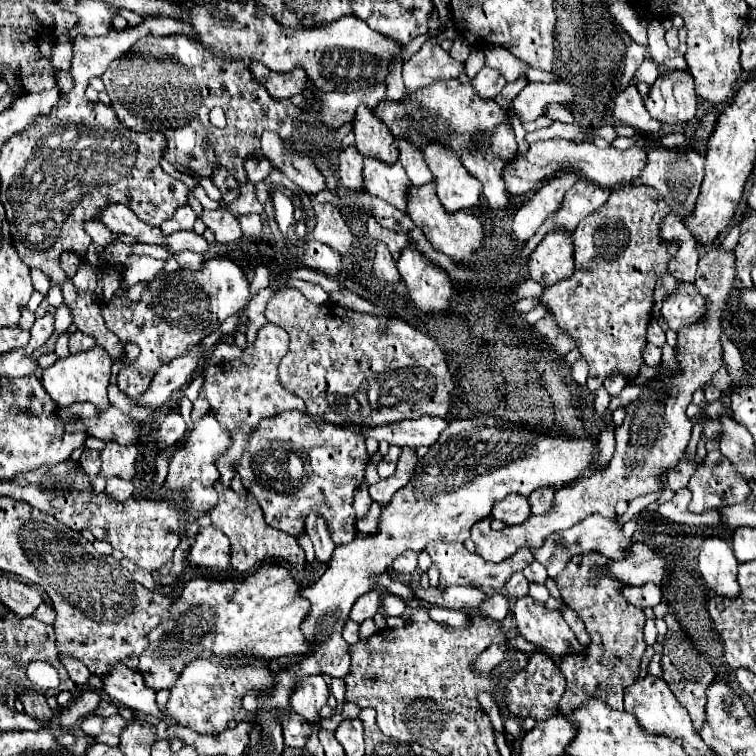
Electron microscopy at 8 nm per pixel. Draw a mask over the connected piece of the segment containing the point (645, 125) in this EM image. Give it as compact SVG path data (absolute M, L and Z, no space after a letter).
M627 87L621 91L613 101L613 119L619 125L635 127L641 133L655 133L663 125L655 121L643 105L643 97L639 95L637 87Z

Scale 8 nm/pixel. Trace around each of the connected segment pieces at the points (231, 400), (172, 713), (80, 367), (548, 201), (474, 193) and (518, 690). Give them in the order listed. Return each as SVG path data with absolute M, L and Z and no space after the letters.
M267 323L257 333L255 341L247 349L243 349L239 359L229 361L229 363L219 363L207 369L203 393L207 395L211 409L217 413L217 419L223 425L227 425L229 431L233 433L233 445L221 459L217 459L217 469L225 485L229 485L231 477L235 475L235 463L243 455L249 431L253 429L255 423L259 423L265 417L275 417L291 409L305 411L303 399L287 391L277 377L277 367L287 349L289 349L289 335L281 327Z
M195 659L181 671L177 683L171 687L171 695L167 701L167 713L179 725L191 727L201 735L219 735L227 729L229 721L241 711L243 695L255 691L269 691L273 687L273 679L277 673L269 667L269 663L249 663L249 659Z
M93 347L89 351L59 359L55 365L43 369L41 383L43 383L45 391L53 397L53 401L61 407L69 407L73 403L93 403L97 407L97 411L103 413L109 407L109 399L107 399L109 373L111 373L109 355L105 355L105 351L101 351L101 347Z
M559 175L553 177L549 183L543 183L535 191L535 195L517 211L513 217L513 237L517 241L527 241L533 237L537 227L549 219L549 215L555 215L555 211L561 207L561 201L565 193L579 181L579 175Z
M431 143L423 149L423 155L431 173L435 175L437 197L447 211L459 211L477 205L481 197L481 183L469 175L469 171L465 171L461 159L453 155L453 151Z
M531 655L527 669L517 671L517 675L509 681L507 689L509 693L505 693L503 703L515 717L533 717L535 721L545 721L557 713L557 703L565 693L565 677L553 663L553 659L549 659L547 655Z

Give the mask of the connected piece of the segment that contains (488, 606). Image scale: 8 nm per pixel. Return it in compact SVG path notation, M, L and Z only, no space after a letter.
M493 593L493 595L489 595L489 597L481 603L481 607L479 607L481 615L487 615L487 617L493 619L493 621L505 619L507 613L509 613L509 609L511 609L511 601L509 601L509 597L503 595L503 593Z

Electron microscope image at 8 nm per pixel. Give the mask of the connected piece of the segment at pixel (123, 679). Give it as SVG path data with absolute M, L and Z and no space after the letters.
M117 663L109 677L103 677L103 681L105 681L103 693L111 697L111 701L147 713L155 719L165 719L155 703L155 691L145 687L141 673L131 671L125 663Z

